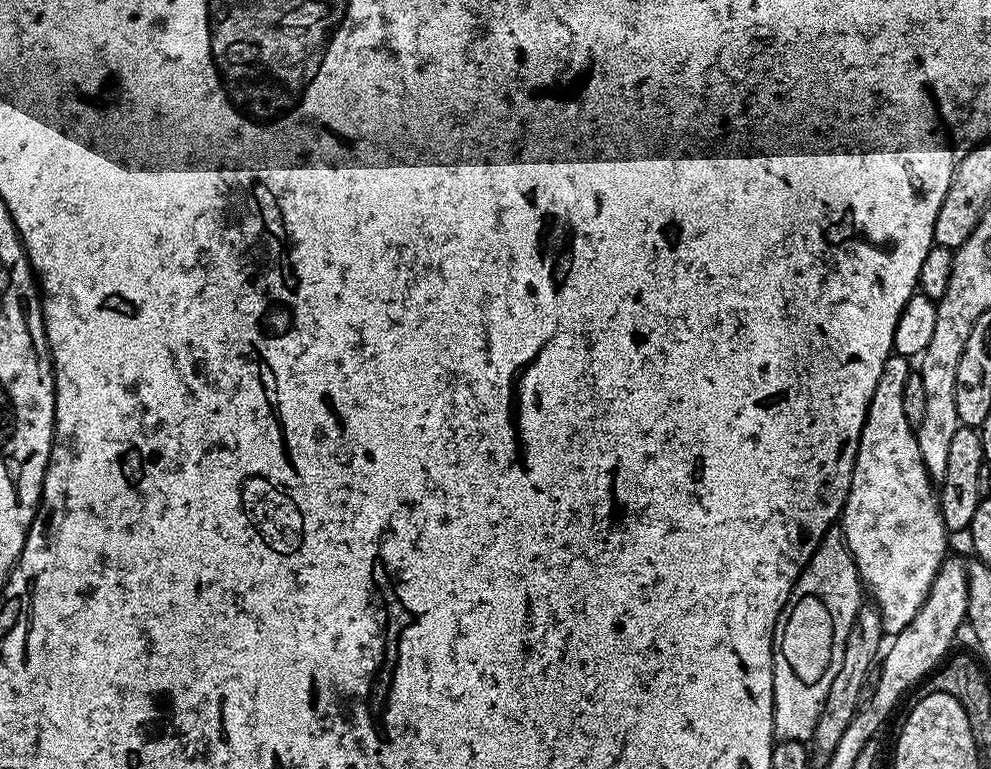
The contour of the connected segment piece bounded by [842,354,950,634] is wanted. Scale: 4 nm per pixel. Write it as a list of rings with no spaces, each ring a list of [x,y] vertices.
[[[893,354],[882,366],[882,378],[878,378],[878,386],[874,386],[874,394],[868,403],[848,500],[844,503],[842,513],[844,540],[848,543],[852,561],[856,563],[856,572],[860,575],[863,587],[872,591],[871,599],[882,614],[882,626],[888,634],[901,632],[903,628],[910,626],[910,622],[914,622],[914,614],[922,610],[930,594],[930,586],[950,552],[947,540],[949,537],[946,535],[944,519],[940,516],[938,496],[922,462],[914,427],[906,420],[902,408],[902,392],[910,373],[908,364],[909,357]]]

